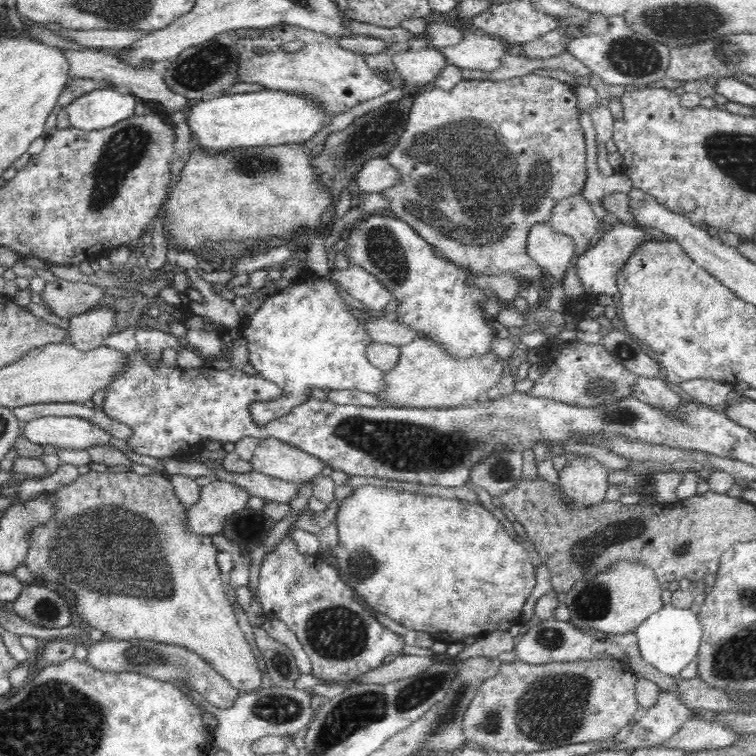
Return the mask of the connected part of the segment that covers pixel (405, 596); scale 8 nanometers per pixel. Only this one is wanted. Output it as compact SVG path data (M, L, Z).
M367 485L357 487L352 496L339 503L336 518L339 543L331 550L333 556L336 557L339 575L348 586L355 590L357 597L367 607L373 608L375 612L380 612L380 614L392 618L392 620L399 622L409 630L428 632L434 641L444 642L447 645L464 641L469 636L481 637L494 631L510 631L510 628L514 625L521 624L521 612L524 603L534 590L534 586L536 586L537 568L533 566L533 560L523 543L518 543L512 539L506 533L500 521L482 504L424 496L424 494L411 494L404 490Z

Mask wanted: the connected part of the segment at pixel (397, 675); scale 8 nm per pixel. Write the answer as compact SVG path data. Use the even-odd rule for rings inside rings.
M398 654L395 660L360 675L353 684L388 684L416 676L432 664L431 657Z

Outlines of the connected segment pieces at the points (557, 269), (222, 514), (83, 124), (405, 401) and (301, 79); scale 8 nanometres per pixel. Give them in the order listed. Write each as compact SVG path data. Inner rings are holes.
M549 223L536 224L528 231L527 253L533 262L544 270L549 281L557 282L564 278L570 260L574 258L574 241L571 236L554 231Z
M213 478L208 486L201 488L200 499L190 508L185 508L184 513L187 514L187 518L192 518L192 530L200 530L200 535L222 534L224 521L238 510L244 509L252 496L248 490L236 484Z
M114 88L86 92L73 100L65 110L72 127L78 130L100 130L127 120L136 112L138 98L121 94Z
M416 337L414 341L402 345L396 366L383 374L384 388L377 392L382 406L393 408L454 408L469 404L485 397L490 388L500 380L506 366L494 351L480 357L455 358L443 350L437 342Z
M278 24L253 37L235 39L237 64L236 82L260 84L264 91L278 91L284 94L303 94L314 102L322 104L330 116L344 114L354 106L378 98L393 90L392 84L382 80L365 61L364 55L338 45L330 39L300 26ZM301 40L304 46L296 52L286 52L282 45Z

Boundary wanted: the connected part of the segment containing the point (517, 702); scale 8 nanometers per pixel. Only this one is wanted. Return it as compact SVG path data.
M615 658L547 665L518 660L503 663L496 676L480 684L479 692L464 712L464 735L482 748L512 754L604 741L637 718L640 708L634 686L635 674Z

